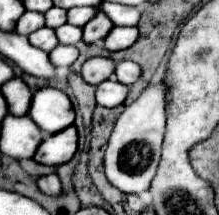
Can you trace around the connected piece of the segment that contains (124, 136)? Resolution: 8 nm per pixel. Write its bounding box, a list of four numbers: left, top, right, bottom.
[103,81,167,195]

